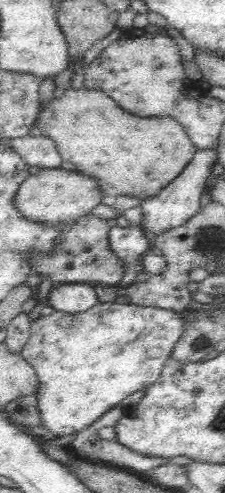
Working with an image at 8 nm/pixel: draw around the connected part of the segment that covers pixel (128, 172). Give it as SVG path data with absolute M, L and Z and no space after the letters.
M81 88L65 90L60 98L54 98L48 106L42 106L30 135L51 138L61 159L73 163L78 171L90 175L100 184L104 197L129 196L141 200L156 198L189 165L198 150L175 118L135 117L119 109L101 90Z

